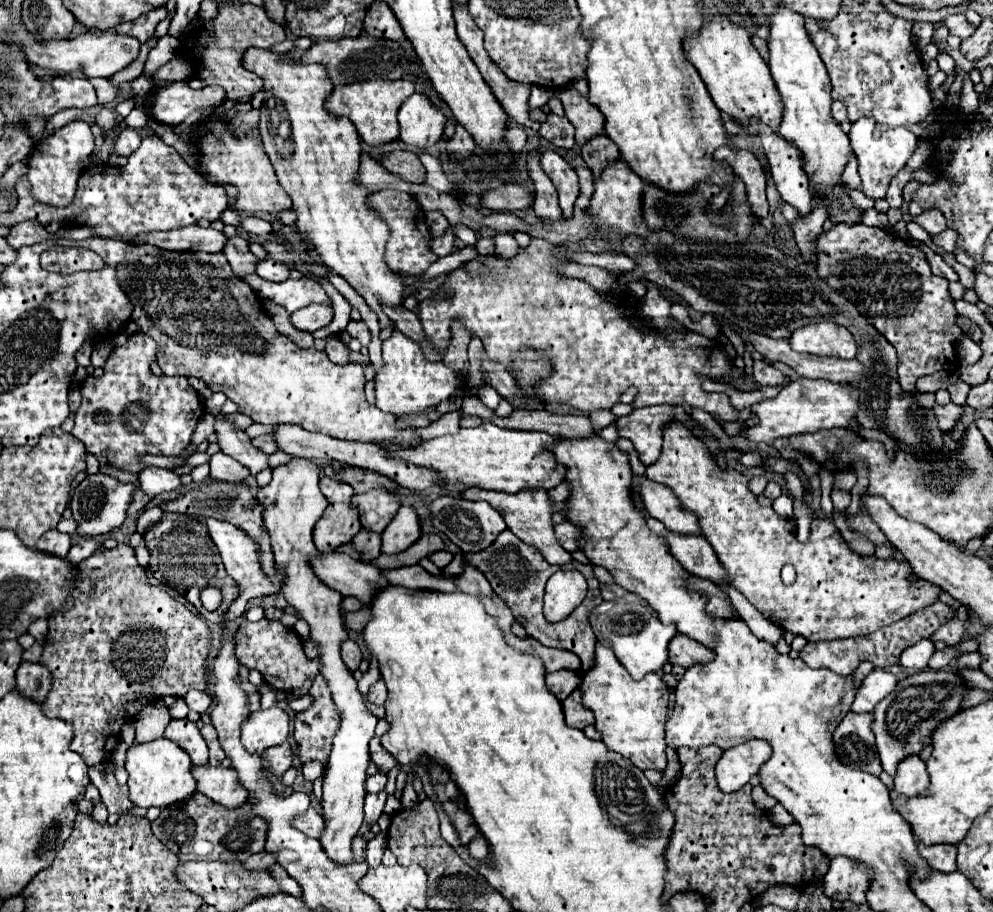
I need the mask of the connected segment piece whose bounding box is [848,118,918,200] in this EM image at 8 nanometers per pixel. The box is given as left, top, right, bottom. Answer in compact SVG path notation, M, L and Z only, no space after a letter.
M860 118L852 124L850 130L850 142L854 148L854 154L858 158L858 174L862 178L862 188L866 192L868 198L884 198L890 180L898 174L898 170L904 168L906 160L912 156L912 152L916 150L918 138L906 130L904 126L900 128L882 128L880 138L874 138L874 130L876 130L876 120L872 118Z

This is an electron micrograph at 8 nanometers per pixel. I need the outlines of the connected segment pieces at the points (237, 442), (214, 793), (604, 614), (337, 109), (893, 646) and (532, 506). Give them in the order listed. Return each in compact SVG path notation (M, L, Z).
M218 414L216 418L216 440L224 454L232 456L240 464L244 464L254 476L268 468L268 454L264 454L260 448L252 446L252 440L248 434L240 428L236 428L226 416Z
M202 764L192 766L192 776L200 794L218 804L224 804L226 808L238 808L244 798L248 798L248 790L240 786L238 774L232 768Z
M626 594L618 600L602 602L588 616L590 626L596 634L596 640L616 652L616 658L630 672L634 680L644 678L648 672L660 672L668 662L668 642L678 632L674 624L664 626L658 616L652 612L648 602L636 594Z
M376 80L376 82L358 82L334 88L332 96L326 100L324 108L332 116L346 116L358 130L360 138L370 146L382 146L398 138L398 120L396 114L400 106L414 94L414 82L410 80Z
M936 602L908 618L902 618L890 626L884 626L872 634L866 636L856 636L856 638L846 638L846 640L832 640L832 642L808 642L802 650L800 650L800 658L812 666L812 668L830 668L832 672L840 674L840 676L848 676L856 670L856 666L864 660L870 660L874 666L878 668L890 668L894 664L898 664L900 654L908 648L914 646L916 642L920 642L922 638L930 638L942 624L946 624L948 620L954 618L954 610L942 602Z
M468 488L462 494L466 500L472 502L488 502L494 510L498 510L508 526L508 530L512 530L522 542L532 544L540 550L540 554L550 562L550 564L568 564L572 560L570 552L566 552L560 542L554 536L554 528L552 528L552 504L548 498L548 492L544 488L534 488L534 490L520 490L516 494L504 494L504 492L488 492L488 490L480 490L480 488Z

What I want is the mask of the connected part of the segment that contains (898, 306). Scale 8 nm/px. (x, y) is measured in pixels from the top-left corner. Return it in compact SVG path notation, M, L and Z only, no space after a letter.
M838 224L830 232L818 236L818 276L824 278L832 288L836 288L842 296L858 304L860 314L876 326L876 330L896 348L898 352L898 376L904 392L914 392L914 384L920 376L934 374L940 370L956 372L958 356L956 356L956 340L962 338L962 330L958 326L956 336L956 308L954 300L948 294L948 280L936 278L930 270L930 264L924 252L918 246L904 244L896 234L870 228L864 224Z

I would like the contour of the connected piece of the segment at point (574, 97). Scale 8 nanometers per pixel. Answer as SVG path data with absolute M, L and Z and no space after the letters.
M572 86L562 88L558 92L558 98L564 104L566 118L576 128L576 144L584 146L590 138L604 134L604 116L602 112L588 102L588 98L580 96Z

